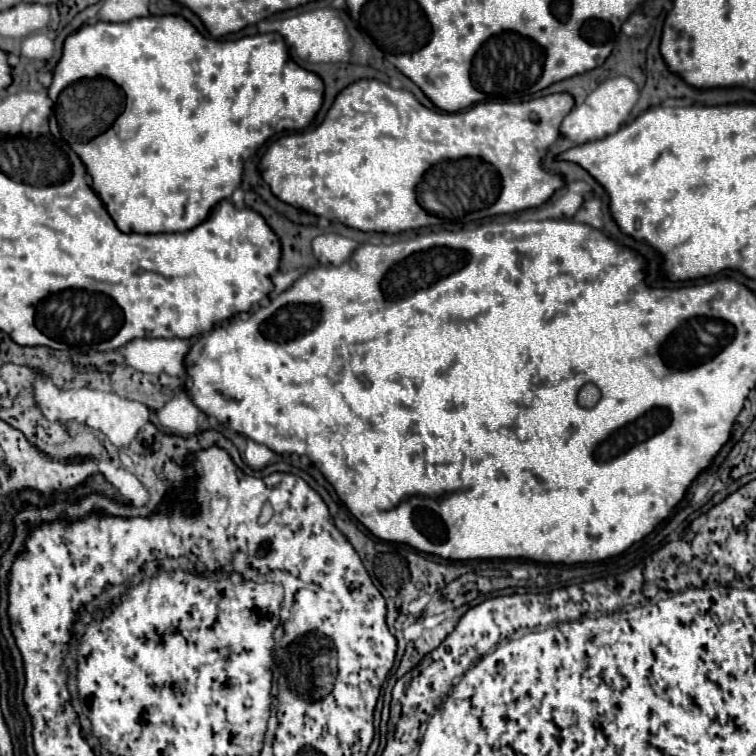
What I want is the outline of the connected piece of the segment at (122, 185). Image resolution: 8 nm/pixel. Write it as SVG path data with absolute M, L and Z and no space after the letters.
M147 16L147 18L129 20L123 24L111 24L111 22L85 24L75 34L67 36L63 46L63 58L53 72L49 98L55 104L53 106L55 118L49 118L50 133L57 138L63 138L81 156L93 180L93 188L97 194L101 194L101 200L105 202L109 214L113 216L117 228L121 232L157 234L157 232L191 230L209 216L211 208L217 202L229 198L233 190L241 184L245 160L253 156L271 136L279 132L279 118L281 118L283 132L301 130L309 126L323 104L323 80L317 74L307 72L299 64L295 64L289 56L287 44L275 32L245 36L241 40L211 40L199 34L197 28L189 24L183 16Z

